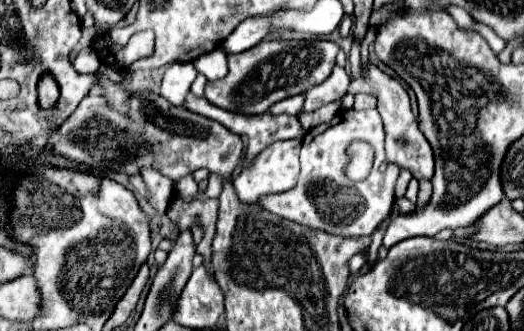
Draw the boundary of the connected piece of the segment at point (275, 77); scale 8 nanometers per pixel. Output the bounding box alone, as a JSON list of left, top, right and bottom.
[205,41,339,115]

